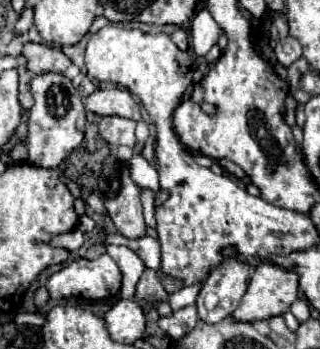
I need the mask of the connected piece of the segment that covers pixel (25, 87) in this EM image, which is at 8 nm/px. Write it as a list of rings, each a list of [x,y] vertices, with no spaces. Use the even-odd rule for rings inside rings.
[[[19,65],[19,73],[21,73],[21,81],[19,81],[19,103],[21,103],[23,109],[31,109],[33,95],[29,93],[29,79],[33,79],[33,75],[27,69],[23,69],[21,65]]]

